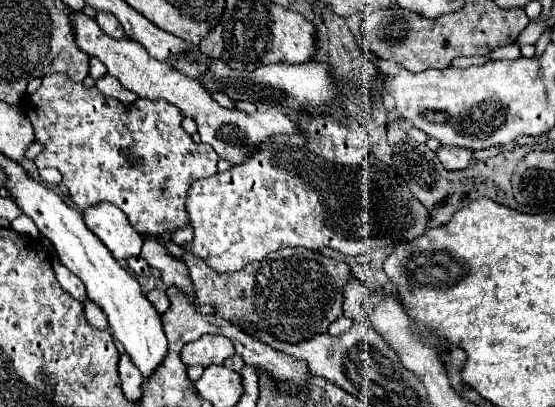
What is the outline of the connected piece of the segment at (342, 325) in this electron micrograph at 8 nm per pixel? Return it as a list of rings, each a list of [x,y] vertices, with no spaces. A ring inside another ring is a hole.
[[[338,316],[338,318],[330,324],[328,334],[330,334],[330,336],[340,336],[340,334],[348,332],[352,326],[354,326],[354,322],[352,322],[350,318],[346,318],[346,316]]]

